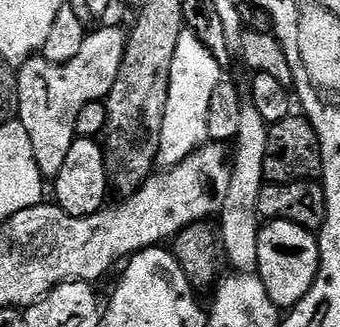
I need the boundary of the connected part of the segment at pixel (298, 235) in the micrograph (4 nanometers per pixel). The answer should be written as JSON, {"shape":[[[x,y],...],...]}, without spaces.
{"shape":[[[266,222],[259,232],[259,262],[256,271],[261,278],[264,288],[268,288],[268,296],[272,304],[280,308],[292,308],[312,288],[320,268],[320,248],[317,237],[311,231],[300,228],[291,222]]]}

